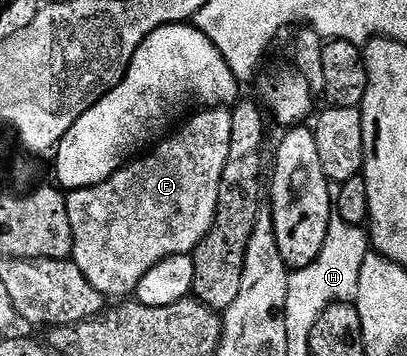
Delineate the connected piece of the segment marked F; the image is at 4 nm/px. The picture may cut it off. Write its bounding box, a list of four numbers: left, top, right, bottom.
[66,106,233,300]

